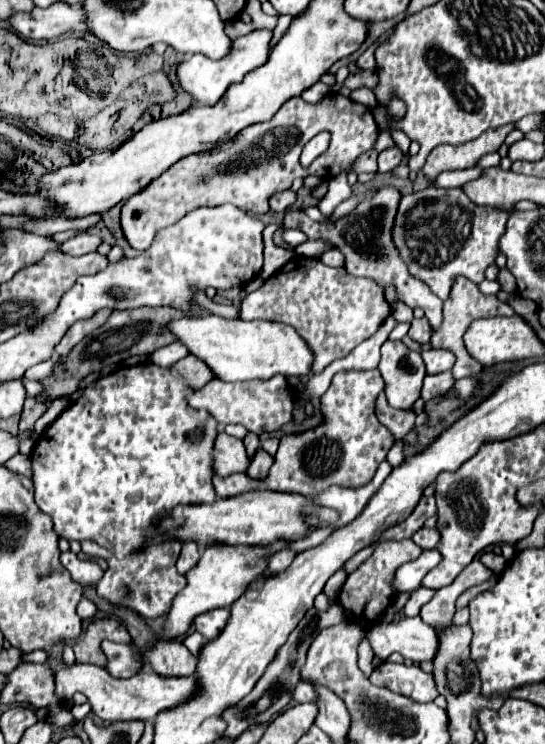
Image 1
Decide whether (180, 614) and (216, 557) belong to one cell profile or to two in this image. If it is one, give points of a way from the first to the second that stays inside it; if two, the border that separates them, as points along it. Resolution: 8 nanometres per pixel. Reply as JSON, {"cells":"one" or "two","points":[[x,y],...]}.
{"cells":"one","points":[[203,586]]}

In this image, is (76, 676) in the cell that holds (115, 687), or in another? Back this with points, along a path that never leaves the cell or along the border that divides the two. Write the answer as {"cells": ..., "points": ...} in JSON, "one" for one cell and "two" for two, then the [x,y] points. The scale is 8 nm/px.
{"cells":"one","points":[[97,674]]}

